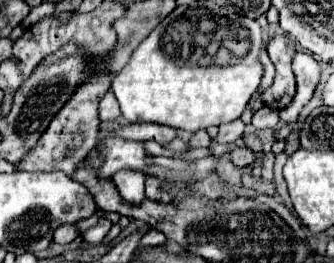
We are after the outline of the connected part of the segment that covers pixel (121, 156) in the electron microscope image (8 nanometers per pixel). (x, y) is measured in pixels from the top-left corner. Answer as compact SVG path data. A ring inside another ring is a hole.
M110 135L96 149L104 155L104 163L100 167L100 175L104 179L110 179L112 173L116 173L120 169L144 171L144 167L148 163L144 143L140 143L140 141L124 141L116 135Z

